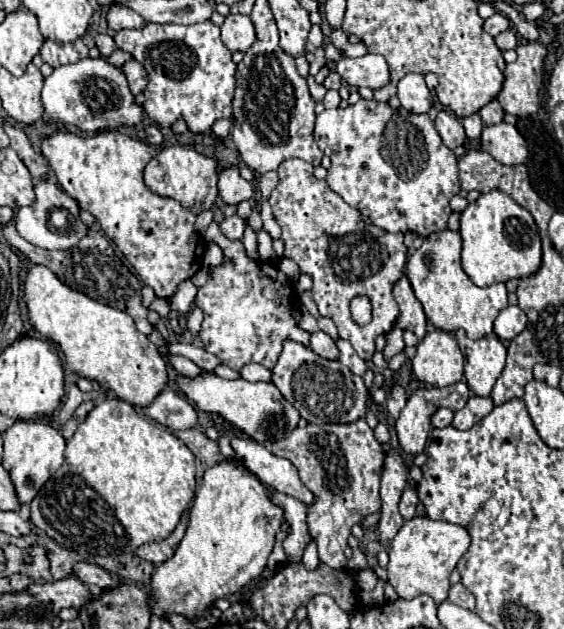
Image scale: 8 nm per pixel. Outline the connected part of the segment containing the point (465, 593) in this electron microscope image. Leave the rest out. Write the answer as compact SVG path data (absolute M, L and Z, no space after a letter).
M456 583L450 587L450 595L448 595L448 601L464 607L464 609L470 609L474 611L474 595L462 585L462 583Z

